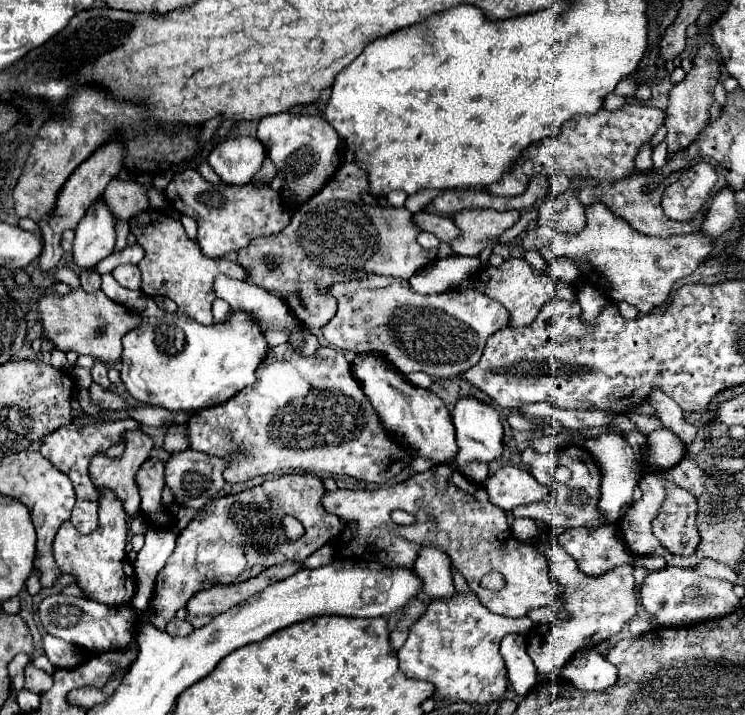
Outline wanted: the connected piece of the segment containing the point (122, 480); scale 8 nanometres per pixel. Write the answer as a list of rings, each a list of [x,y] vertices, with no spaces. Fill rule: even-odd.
[[[141,428],[129,430],[129,432],[125,432],[125,436],[127,436],[125,452],[121,456],[117,456],[117,458],[109,458],[105,452],[95,454],[93,460],[91,460],[91,464],[89,464],[89,474],[91,474],[93,484],[97,488],[109,488],[109,490],[113,490],[117,494],[117,498],[123,502],[123,508],[125,508],[127,516],[133,518],[135,514],[139,514],[139,490],[135,486],[135,474],[137,474],[139,466],[149,458],[153,442],[151,442],[151,438]]]

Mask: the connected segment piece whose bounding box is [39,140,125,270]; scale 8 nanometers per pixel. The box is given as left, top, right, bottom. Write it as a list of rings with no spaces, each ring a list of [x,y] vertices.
[[[113,140],[113,142],[97,148],[97,152],[91,154],[81,166],[77,166],[73,170],[73,174],[67,178],[67,182],[63,184],[63,188],[57,194],[57,204],[53,208],[53,216],[49,220],[39,222],[39,228],[41,228],[43,238],[45,238],[45,250],[43,250],[43,256],[39,258],[41,270],[53,270],[57,266],[57,262],[63,256],[63,248],[59,244],[63,230],[75,228],[79,224],[79,220],[85,216],[87,208],[101,198],[101,194],[103,194],[105,186],[109,184],[109,180],[123,168],[123,156],[125,156],[123,144],[119,140]]]

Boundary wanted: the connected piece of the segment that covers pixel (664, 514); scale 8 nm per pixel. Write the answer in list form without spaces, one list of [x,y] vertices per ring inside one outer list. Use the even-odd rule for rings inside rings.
[[[665,482],[665,502],[653,520],[653,534],[677,556],[691,556],[699,546],[699,530],[695,524],[697,498],[675,482]]]

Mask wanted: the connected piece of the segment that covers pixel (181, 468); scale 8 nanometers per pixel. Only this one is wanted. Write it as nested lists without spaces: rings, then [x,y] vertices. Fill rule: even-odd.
[[[183,450],[183,452],[171,454],[171,458],[165,462],[165,486],[173,492],[175,502],[181,508],[201,510],[223,488],[225,484],[223,470],[225,470],[225,462],[221,462],[221,458],[197,454],[195,450]]]

